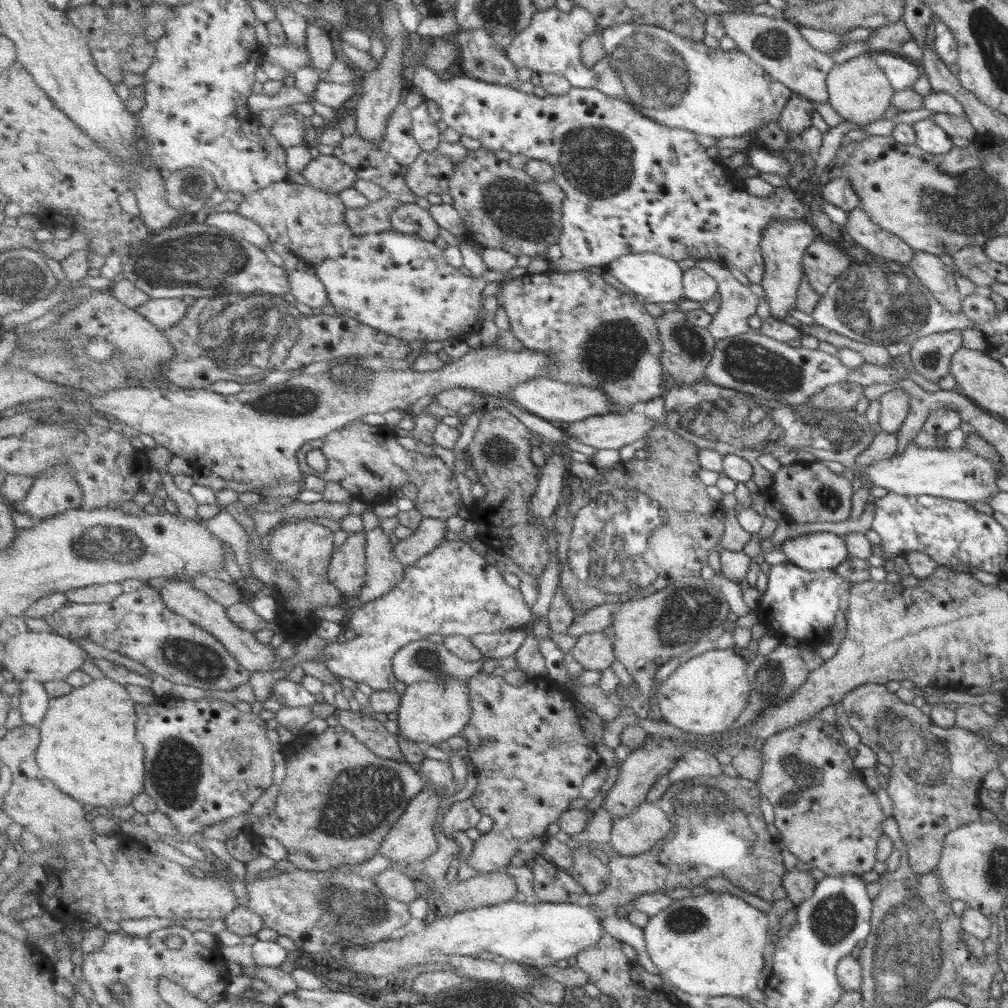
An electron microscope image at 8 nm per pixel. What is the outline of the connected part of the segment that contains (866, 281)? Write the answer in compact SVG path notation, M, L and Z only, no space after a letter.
M870 262L870 266L852 264L838 277L828 290L819 297L818 304L811 312L815 324L823 326L832 332L842 334L852 340L868 345L882 345L896 343L912 344L917 338L946 332L949 330L966 330L975 328L975 324L960 310L959 313L950 312L931 292L924 286L918 277L907 265L898 262Z

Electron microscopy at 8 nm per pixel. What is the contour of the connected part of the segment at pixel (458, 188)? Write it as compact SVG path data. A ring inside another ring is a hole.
M482 147L479 150L470 150L464 160L456 164L456 175L450 179L449 194L454 198L453 205L462 213L469 226L469 231L475 240L484 248L500 248L516 257L547 255L548 248L560 244L564 232L565 201L568 194L558 182L538 182L530 175L527 169L518 169L509 161L498 158L496 152Z

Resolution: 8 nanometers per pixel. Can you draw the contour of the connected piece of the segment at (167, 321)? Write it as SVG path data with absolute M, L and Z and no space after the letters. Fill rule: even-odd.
M153 298L139 311L146 315L158 328L166 330L178 324L189 311L191 304L181 298Z

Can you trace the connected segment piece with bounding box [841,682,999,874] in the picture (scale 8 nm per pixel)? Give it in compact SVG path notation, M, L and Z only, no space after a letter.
M866 683L847 692L841 700L844 719L854 729L862 744L869 746L877 756L877 762L889 767L889 778L885 781L887 792L893 802L893 818L907 846L908 864L916 874L928 874L938 867L945 836L969 822L984 821L986 812L980 802L983 778L991 770L999 768L999 756L987 747L981 735L953 727L944 729L936 726L928 713L912 705L914 689L900 687L895 693L885 685Z

